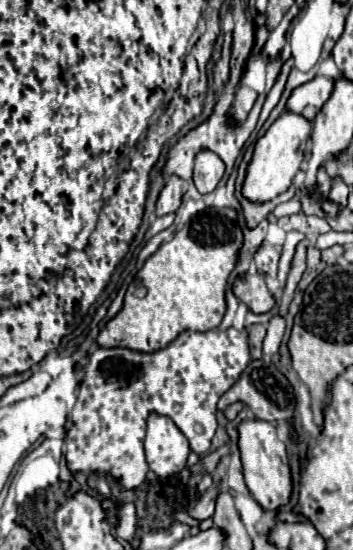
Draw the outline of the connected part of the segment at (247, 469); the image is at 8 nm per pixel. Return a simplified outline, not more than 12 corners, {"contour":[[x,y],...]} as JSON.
{"contour":[[272,422],[238,426],[244,480],[264,510],[292,494],[284,442]]}

